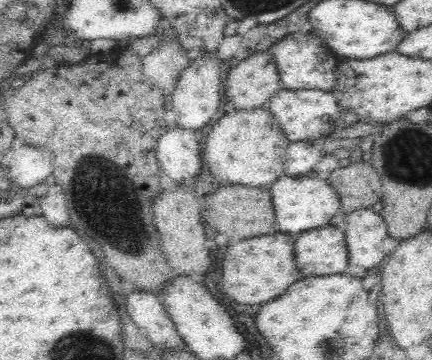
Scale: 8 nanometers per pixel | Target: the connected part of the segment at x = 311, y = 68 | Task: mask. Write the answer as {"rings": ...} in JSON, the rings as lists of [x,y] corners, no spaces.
{"rings":[[[309,32],[307,34],[289,34],[284,36],[277,44],[273,44],[269,51],[273,53],[277,73],[283,89],[303,90],[319,89],[329,91],[336,80],[337,64],[339,59],[327,47],[323,39]]]}

